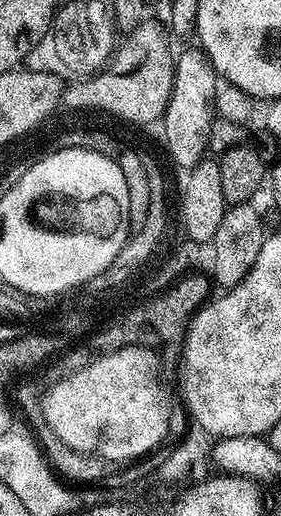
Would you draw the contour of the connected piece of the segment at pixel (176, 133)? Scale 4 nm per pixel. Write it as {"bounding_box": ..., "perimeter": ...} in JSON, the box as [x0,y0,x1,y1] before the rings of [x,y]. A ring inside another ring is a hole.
{"bounding_box":[162,48,219,169],"perimeter":[[[202,48],[187,49],[175,59],[173,91],[169,95],[167,109],[162,115],[165,147],[170,153],[176,153],[182,161],[183,169],[190,169],[198,161],[204,160],[209,149],[211,125],[217,119],[215,108],[215,88],[219,81],[215,68]]]}

